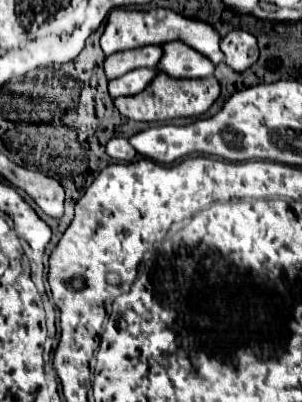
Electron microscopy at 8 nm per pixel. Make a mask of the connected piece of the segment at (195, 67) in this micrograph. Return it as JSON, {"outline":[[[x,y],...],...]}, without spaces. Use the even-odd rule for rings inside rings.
{"outline":[[[182,43],[162,45],[162,57],[156,69],[174,79],[200,79],[214,73],[214,65],[208,59],[202,59],[192,47]]]}

